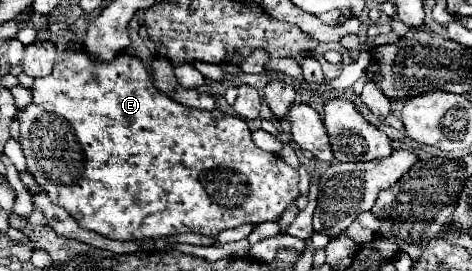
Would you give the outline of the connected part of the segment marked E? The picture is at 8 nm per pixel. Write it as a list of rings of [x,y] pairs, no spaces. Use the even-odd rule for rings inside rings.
[[[84,49],[72,51],[64,61],[54,65],[54,71],[48,77],[36,77],[32,85],[32,103],[24,107],[18,113],[20,121],[20,145],[26,155],[26,165],[32,177],[40,183],[40,187],[46,191],[46,195],[52,199],[52,203],[58,203],[64,207],[80,227],[88,231],[96,231],[108,239],[116,241],[140,241],[140,239],[154,239],[154,237],[166,237],[166,235],[178,235],[178,233],[200,233],[208,237],[216,237],[224,229],[234,229],[240,225],[258,225],[266,221],[276,221],[284,209],[300,195],[298,191],[298,171],[292,169],[286,161],[282,161],[278,155],[262,151],[252,141],[252,131],[248,129],[246,121],[240,117],[224,115],[220,111],[200,111],[190,109],[182,103],[176,103],[174,99],[166,97],[162,91],[154,87],[154,81],[150,77],[148,67],[140,57],[120,53],[118,59],[110,63],[94,61]]]

